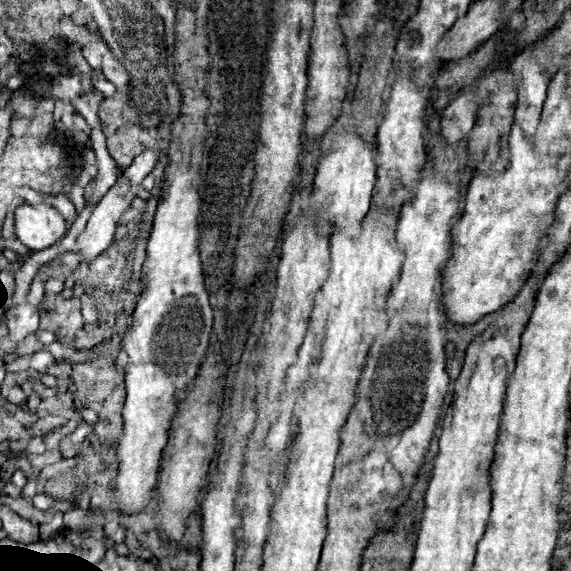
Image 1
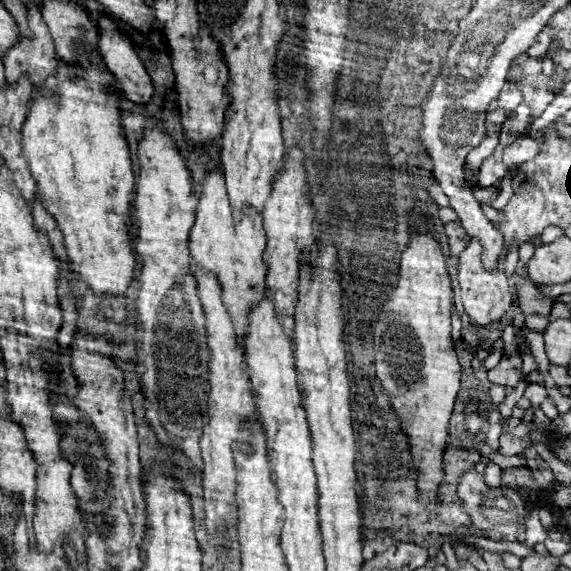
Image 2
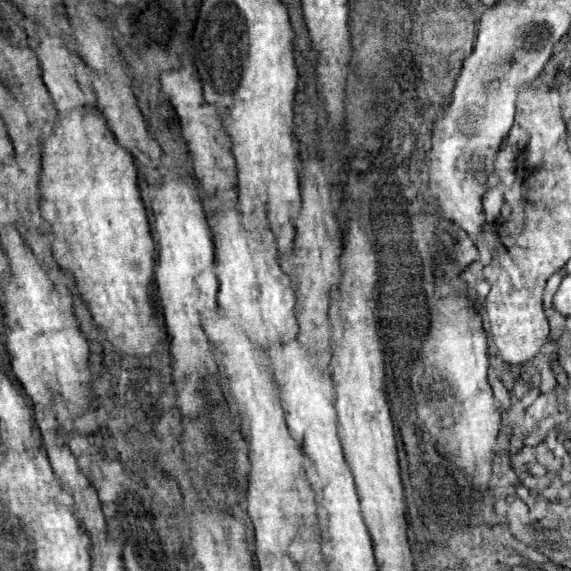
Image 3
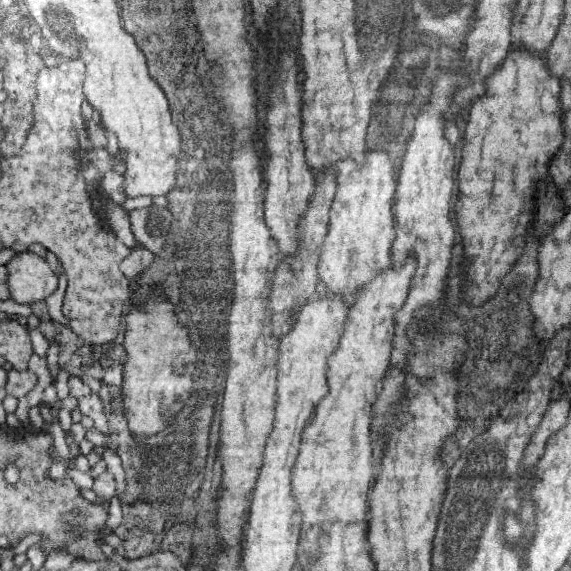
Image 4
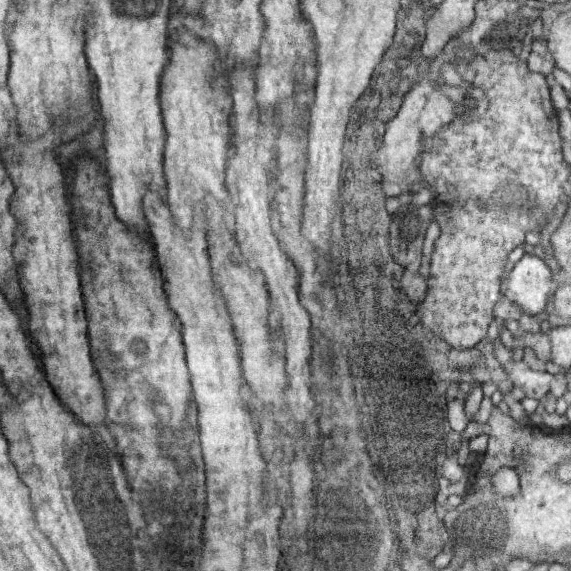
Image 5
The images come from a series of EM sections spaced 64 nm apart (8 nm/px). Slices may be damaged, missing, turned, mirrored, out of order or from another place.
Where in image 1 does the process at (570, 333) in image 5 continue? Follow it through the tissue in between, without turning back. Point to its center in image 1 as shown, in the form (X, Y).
(22, 320)

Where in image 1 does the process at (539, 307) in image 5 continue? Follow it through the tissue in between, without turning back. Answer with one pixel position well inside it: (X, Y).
(37, 228)

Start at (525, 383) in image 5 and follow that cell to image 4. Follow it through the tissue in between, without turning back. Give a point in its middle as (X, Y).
(19, 383)

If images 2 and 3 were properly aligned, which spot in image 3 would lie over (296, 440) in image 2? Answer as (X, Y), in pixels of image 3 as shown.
(344, 494)

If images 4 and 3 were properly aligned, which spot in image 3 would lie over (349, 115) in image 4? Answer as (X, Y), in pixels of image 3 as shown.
(252, 150)

